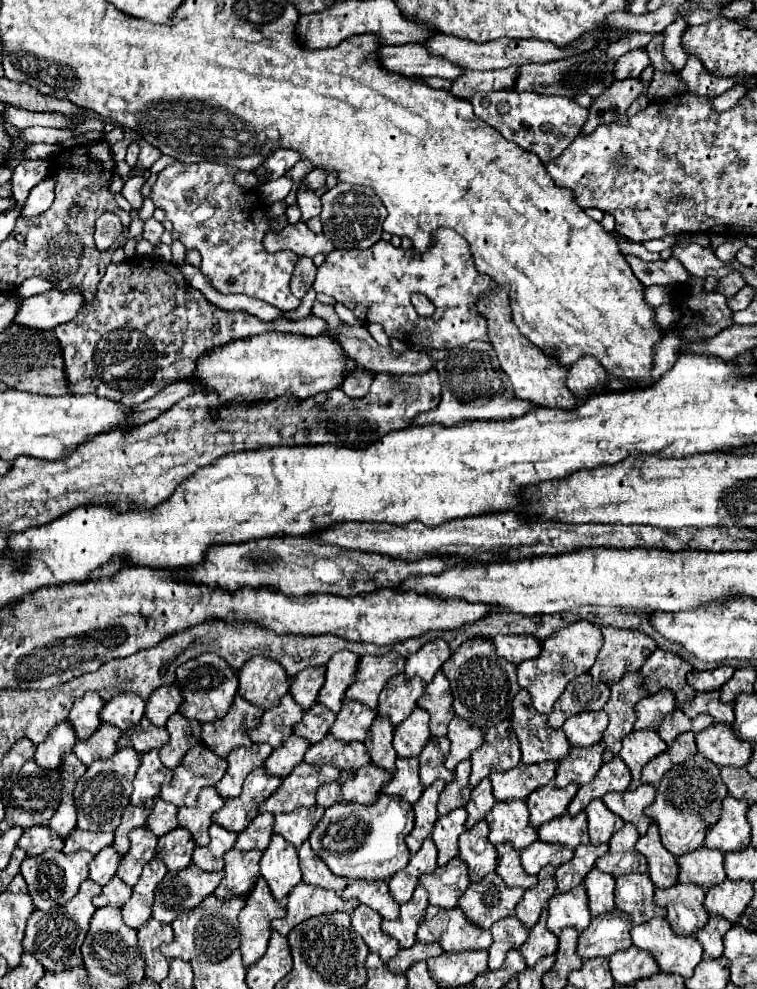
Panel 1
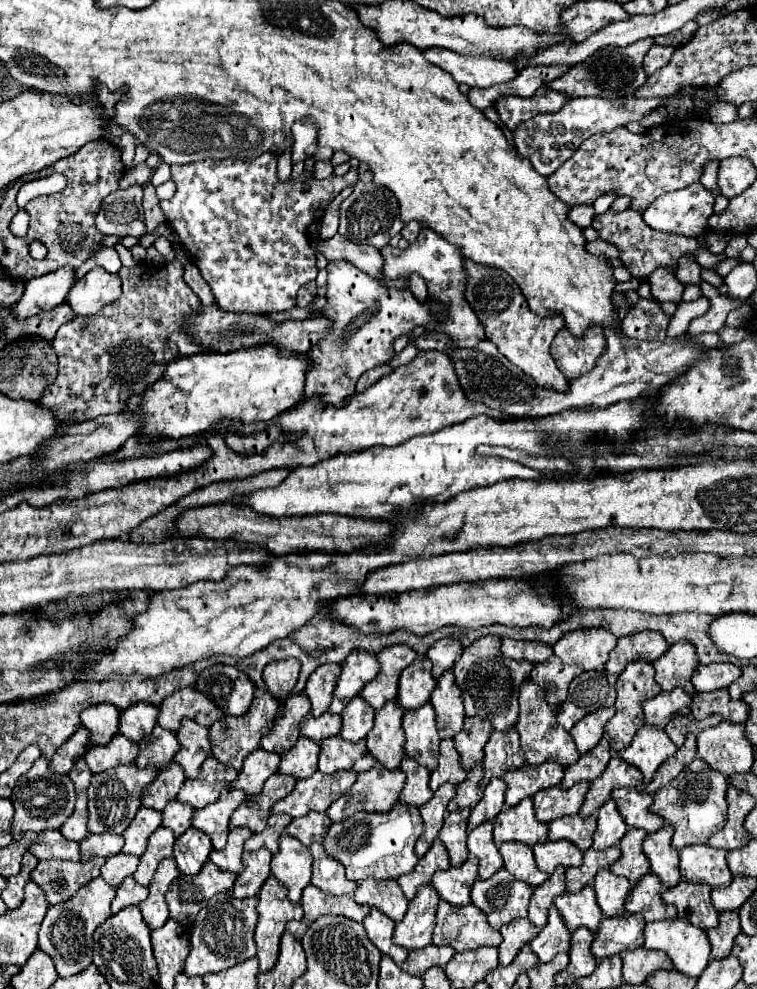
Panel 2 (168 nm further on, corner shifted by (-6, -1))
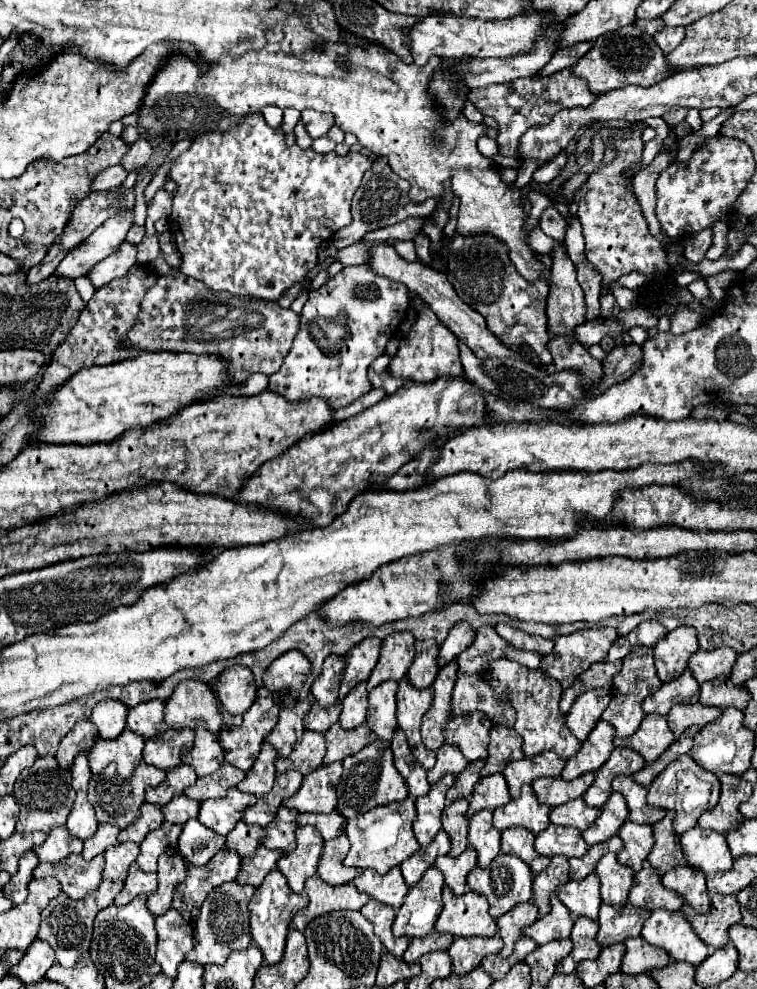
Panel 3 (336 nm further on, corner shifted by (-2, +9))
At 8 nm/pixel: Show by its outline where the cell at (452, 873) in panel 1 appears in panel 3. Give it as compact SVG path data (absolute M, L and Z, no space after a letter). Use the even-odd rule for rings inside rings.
M468 846L456 858L452 858L452 856L440 856L434 866L442 872L444 884L454 894L464 894L466 892L466 876L476 866L476 852L474 852L472 846Z

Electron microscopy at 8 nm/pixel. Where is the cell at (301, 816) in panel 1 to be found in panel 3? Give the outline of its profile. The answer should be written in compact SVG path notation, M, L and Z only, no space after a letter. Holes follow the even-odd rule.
M330 812L330 814L300 814L298 816L298 824L300 826L314 826L324 840L336 838L342 834L344 830L344 818L340 816L340 812Z

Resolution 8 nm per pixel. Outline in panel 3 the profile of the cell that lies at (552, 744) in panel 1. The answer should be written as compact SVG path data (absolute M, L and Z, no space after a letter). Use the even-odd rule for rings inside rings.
M494 660L490 664L490 674L494 676L494 692L498 692L498 696L504 694L504 690L508 690L508 698L510 704L516 708L516 732L522 736L522 752L526 758L532 758L540 752L552 750L556 752L560 758L568 760L572 758L578 750L580 750L580 742L572 736L572 732L566 728L564 716L558 710L558 702L560 702L560 694L562 694L562 686L552 678L546 676L542 670L530 670L518 662L512 660Z

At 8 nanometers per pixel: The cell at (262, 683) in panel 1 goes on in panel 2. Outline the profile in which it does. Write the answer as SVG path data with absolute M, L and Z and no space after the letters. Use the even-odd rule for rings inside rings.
M288 658L282 662L272 662L264 670L264 682L272 696L276 698L286 698L292 688L296 686L300 674L300 662L296 658Z

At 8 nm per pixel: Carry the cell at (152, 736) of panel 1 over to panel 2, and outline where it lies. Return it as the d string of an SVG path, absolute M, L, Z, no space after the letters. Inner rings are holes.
M156 726L150 738L144 738L140 742L140 756L136 760L136 766L138 768L154 766L156 770L164 770L174 760L178 750L180 750L180 742L176 734Z

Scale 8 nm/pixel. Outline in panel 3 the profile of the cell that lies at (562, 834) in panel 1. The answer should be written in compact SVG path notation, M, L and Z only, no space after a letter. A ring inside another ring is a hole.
M576 798L558 808L552 808L550 822L554 826L574 826L580 832L584 832L598 816L600 816L600 808L592 808L582 798Z

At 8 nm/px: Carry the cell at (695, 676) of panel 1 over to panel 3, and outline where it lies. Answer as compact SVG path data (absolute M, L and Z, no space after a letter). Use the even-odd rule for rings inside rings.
M732 648L698 650L690 656L688 670L698 680L698 684L716 680L718 676L728 676L736 664L738 654Z

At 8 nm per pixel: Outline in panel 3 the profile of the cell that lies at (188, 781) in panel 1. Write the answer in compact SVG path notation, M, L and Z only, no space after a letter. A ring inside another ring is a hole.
M224 762L214 774L198 778L190 788L186 788L184 794L198 802L204 802L208 798L224 798L226 790L236 786L240 780L244 780L244 776L246 776L246 772Z

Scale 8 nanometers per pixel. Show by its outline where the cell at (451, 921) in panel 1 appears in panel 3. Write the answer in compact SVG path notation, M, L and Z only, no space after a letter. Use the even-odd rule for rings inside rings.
M448 886L442 892L444 908L438 916L436 930L452 936L496 936L496 920L488 914L488 902L474 892L454 896Z

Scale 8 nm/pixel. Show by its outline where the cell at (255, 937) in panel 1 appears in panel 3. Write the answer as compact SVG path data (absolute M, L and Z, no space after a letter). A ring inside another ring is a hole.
M272 870L264 878L262 886L256 888L256 892L254 892L254 896L252 896L250 904L248 904L248 910L250 910L250 932L252 932L254 944L262 950L266 964L280 962L280 958L284 954L286 932L290 928L292 916L294 916L294 912L306 908L306 904L308 904L308 896L306 894L294 894L288 888L286 878L278 870Z

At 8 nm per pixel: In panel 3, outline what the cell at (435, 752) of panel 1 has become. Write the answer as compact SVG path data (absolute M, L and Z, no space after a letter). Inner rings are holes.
M442 744L436 750L436 756L438 756L436 766L432 770L428 770L428 782L430 784L438 782L444 774L458 776L468 766L468 760L462 756L458 746L452 746L452 744Z

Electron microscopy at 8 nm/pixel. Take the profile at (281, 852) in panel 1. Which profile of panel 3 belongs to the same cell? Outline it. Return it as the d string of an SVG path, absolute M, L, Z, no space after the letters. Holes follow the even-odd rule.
M298 826L296 832L296 848L282 856L276 868L286 876L288 886L292 892L300 894L304 890L306 878L316 874L318 858L322 852L322 836L312 826Z

